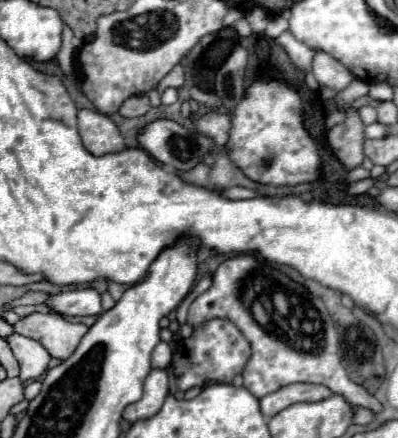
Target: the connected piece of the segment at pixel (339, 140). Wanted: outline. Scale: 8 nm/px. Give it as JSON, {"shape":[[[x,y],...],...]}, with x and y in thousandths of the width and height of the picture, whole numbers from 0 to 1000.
{"shape":[[[867,247],[872,256],[872,274],[852,288],[837,288],[822,301],[822,324],[832,333],[832,342],[842,347],[842,356],[852,361],[852,370],[862,370],[862,379],[872,388],[887,388],[897,379],[907,379],[912,370],[912,292],[917,283],[907,279],[897,251],[887,247]]]}

